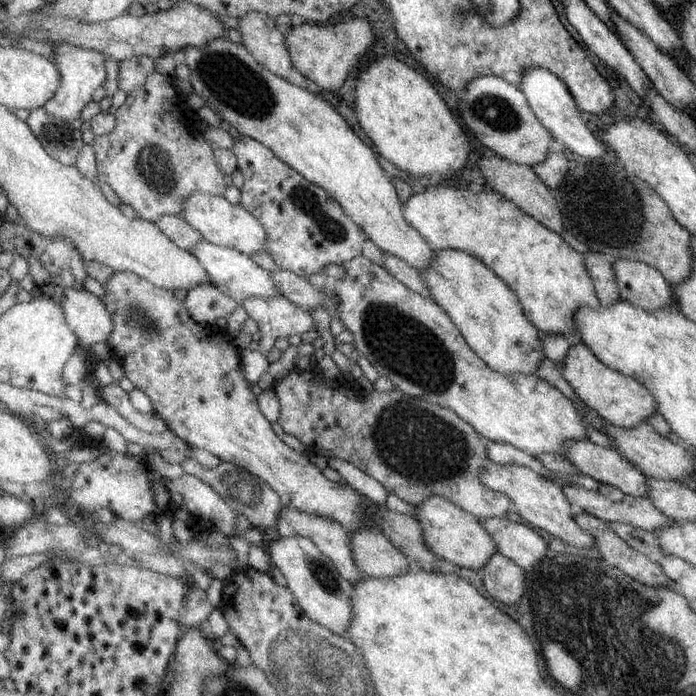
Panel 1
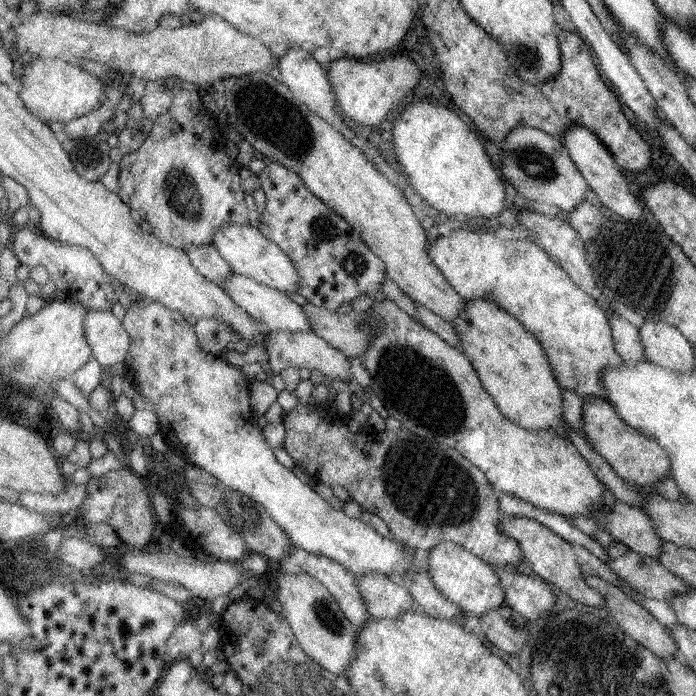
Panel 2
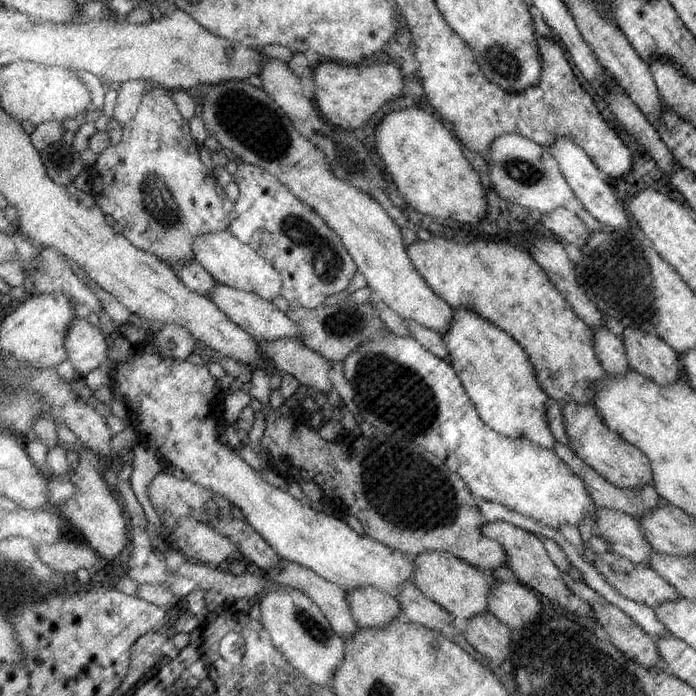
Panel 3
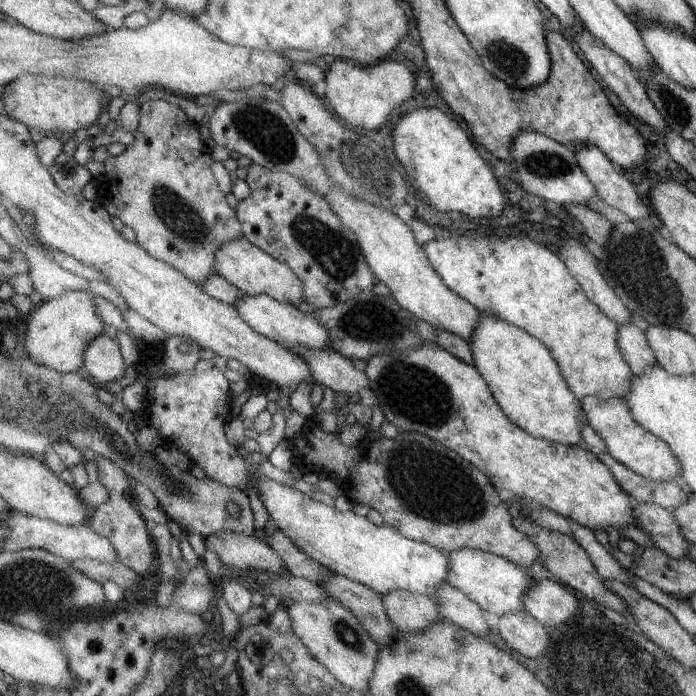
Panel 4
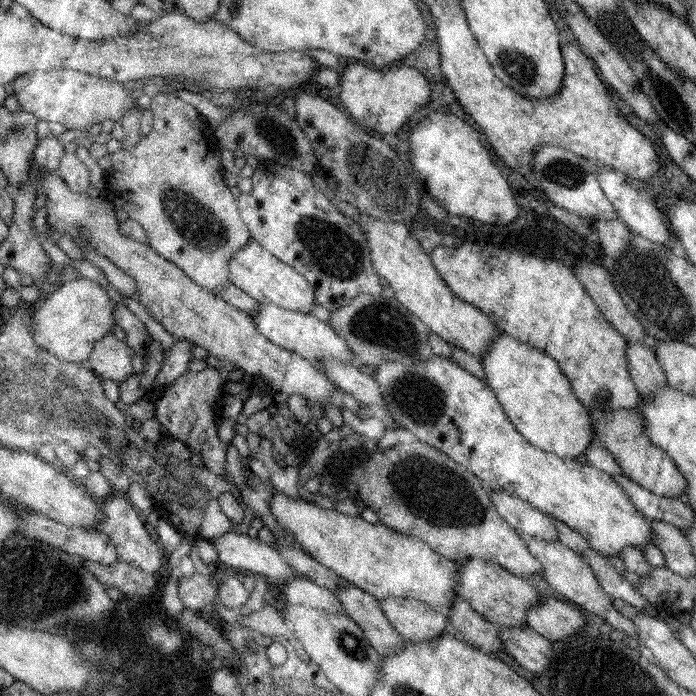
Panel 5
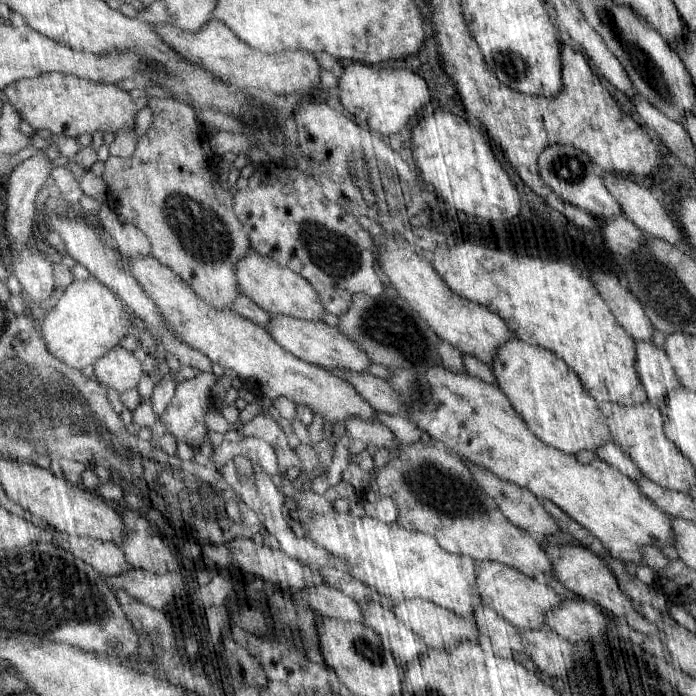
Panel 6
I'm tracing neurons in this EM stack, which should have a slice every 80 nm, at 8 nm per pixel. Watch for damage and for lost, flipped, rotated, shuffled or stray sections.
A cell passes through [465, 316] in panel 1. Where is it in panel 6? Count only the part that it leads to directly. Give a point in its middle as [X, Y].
[550, 398]

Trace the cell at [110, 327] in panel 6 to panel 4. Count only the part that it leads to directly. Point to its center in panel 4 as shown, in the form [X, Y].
[60, 330]

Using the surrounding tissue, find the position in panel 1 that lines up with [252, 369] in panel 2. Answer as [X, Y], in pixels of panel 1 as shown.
[239, 343]

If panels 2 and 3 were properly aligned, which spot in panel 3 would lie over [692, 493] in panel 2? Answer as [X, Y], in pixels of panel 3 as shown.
[667, 492]

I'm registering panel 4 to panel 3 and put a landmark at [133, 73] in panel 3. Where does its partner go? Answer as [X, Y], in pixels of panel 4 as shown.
[136, 80]

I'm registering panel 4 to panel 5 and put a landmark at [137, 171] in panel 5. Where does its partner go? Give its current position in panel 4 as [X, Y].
[132, 176]

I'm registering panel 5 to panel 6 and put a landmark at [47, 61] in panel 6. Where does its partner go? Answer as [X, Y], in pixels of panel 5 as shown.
[55, 54]

